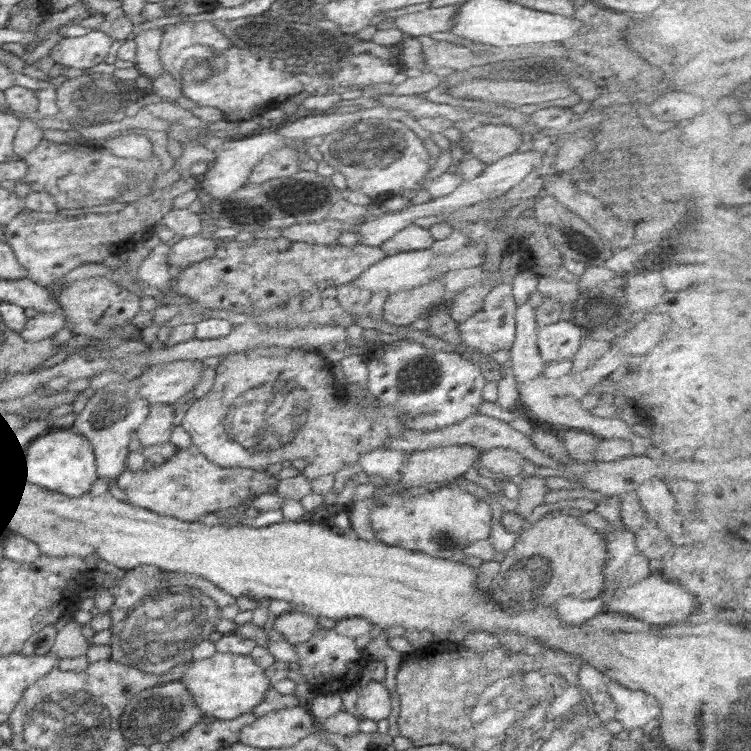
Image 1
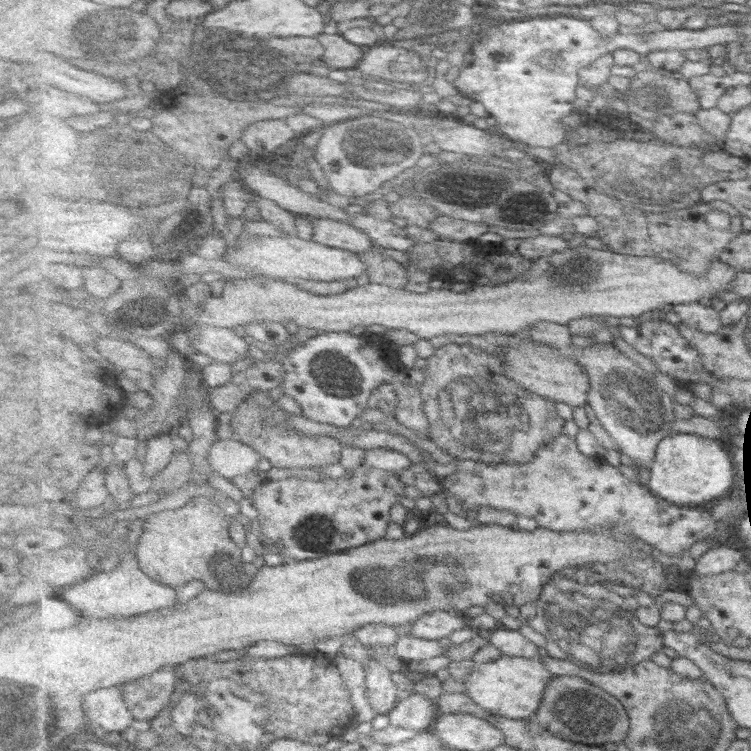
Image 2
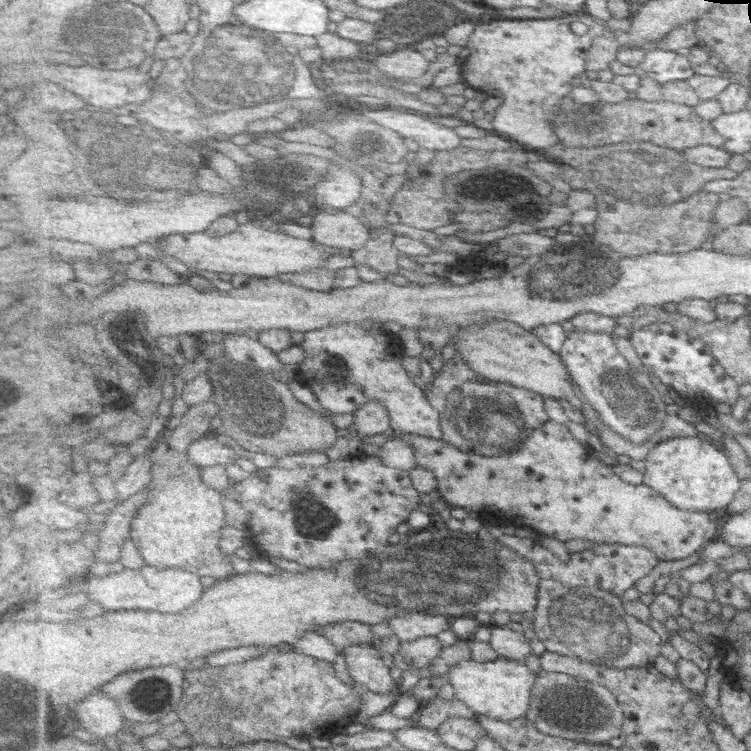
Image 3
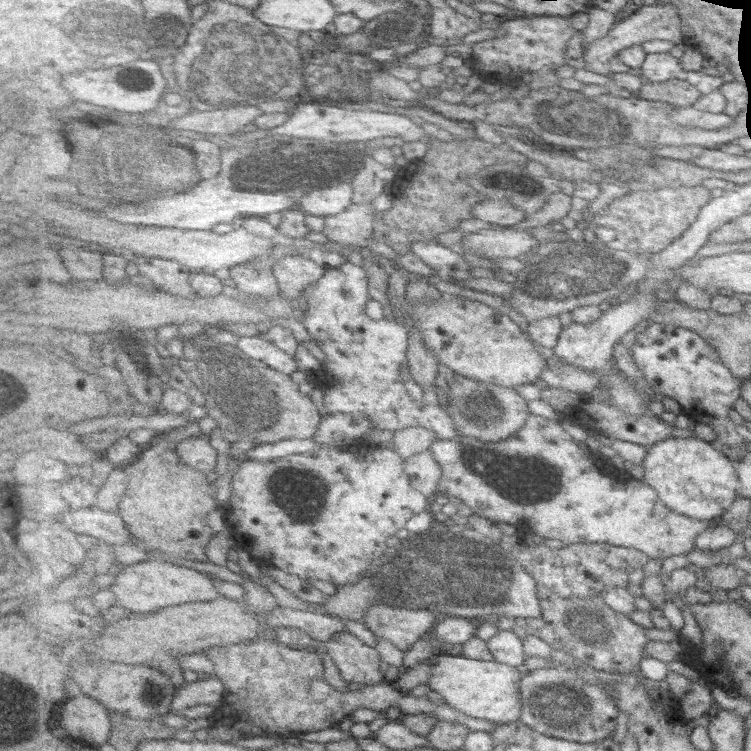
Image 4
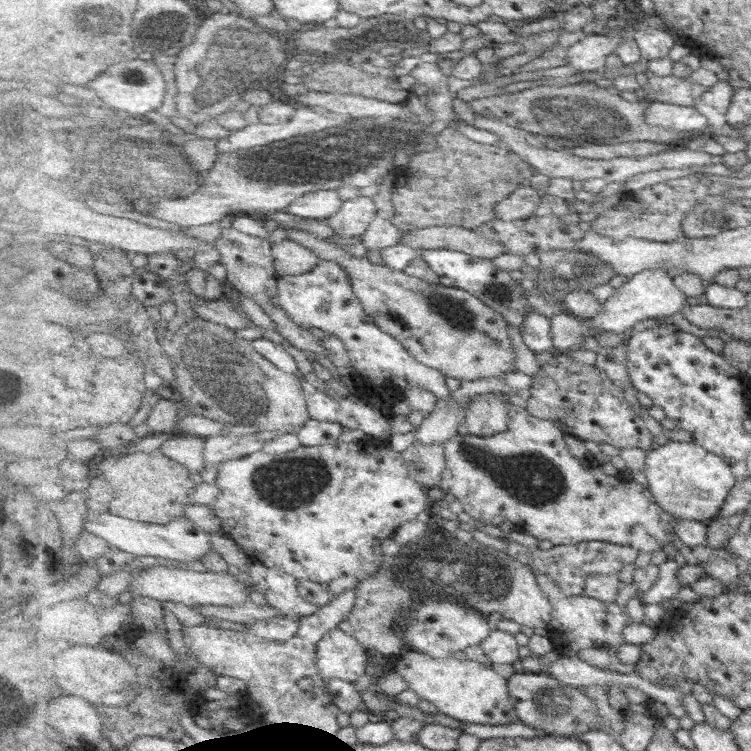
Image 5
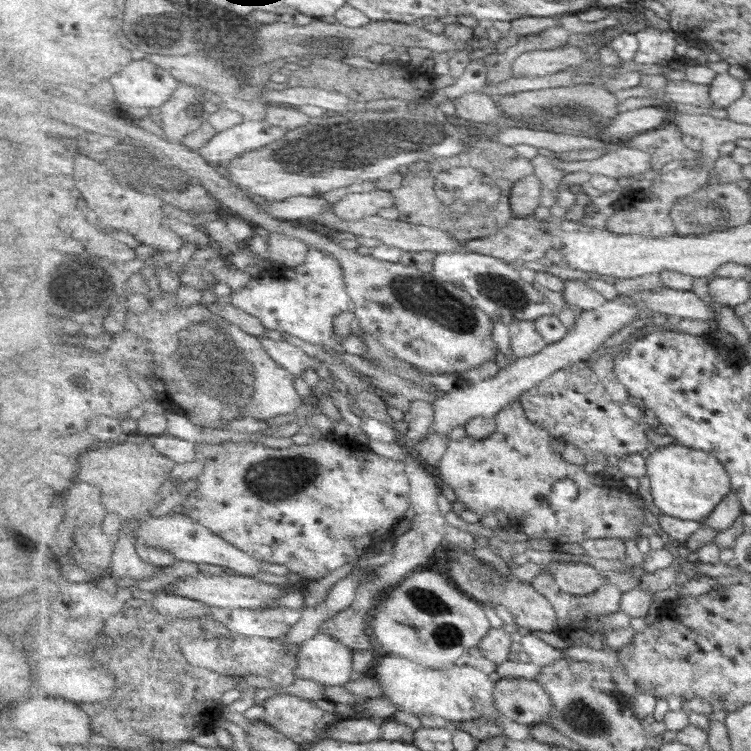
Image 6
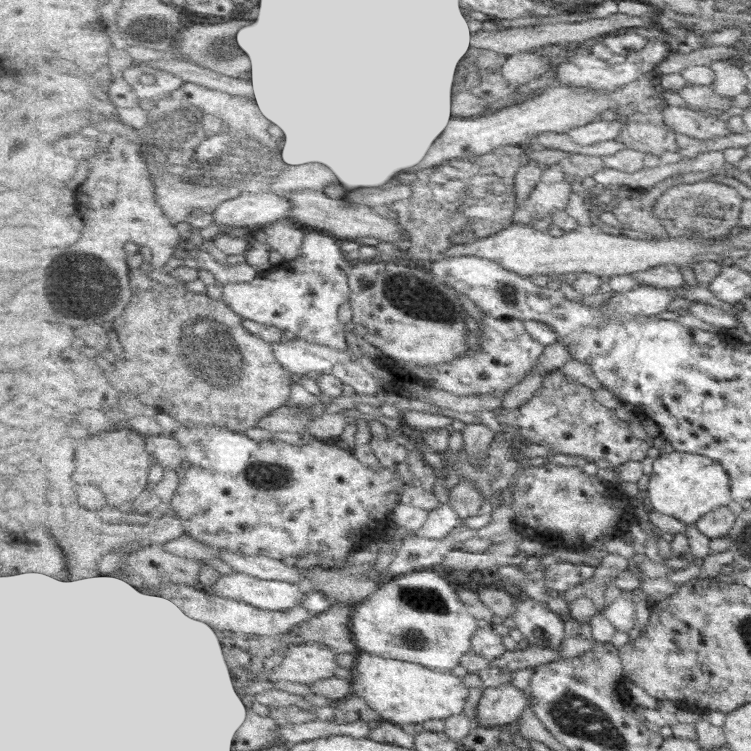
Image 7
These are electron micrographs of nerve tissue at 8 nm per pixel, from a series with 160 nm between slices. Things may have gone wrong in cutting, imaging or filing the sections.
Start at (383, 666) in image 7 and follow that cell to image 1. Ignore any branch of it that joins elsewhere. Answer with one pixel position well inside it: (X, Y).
(226, 685)

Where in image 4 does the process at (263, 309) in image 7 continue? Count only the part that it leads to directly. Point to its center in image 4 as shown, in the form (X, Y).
(363, 374)

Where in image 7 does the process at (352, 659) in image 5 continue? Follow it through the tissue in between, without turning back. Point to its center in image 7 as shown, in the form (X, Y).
(313, 662)

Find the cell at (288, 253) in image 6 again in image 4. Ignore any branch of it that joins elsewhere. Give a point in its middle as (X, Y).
(295, 273)

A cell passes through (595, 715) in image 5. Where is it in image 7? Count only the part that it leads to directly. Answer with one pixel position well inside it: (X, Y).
(502, 707)

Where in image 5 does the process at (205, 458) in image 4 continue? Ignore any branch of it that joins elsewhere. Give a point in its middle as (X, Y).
(188, 451)

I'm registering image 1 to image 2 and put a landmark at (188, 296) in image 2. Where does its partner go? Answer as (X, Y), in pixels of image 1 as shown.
(562, 296)

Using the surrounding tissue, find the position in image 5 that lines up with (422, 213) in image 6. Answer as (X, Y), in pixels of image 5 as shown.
(422, 213)

